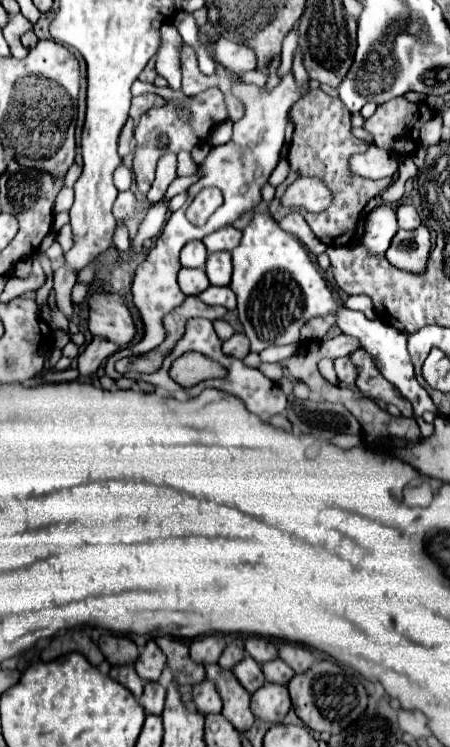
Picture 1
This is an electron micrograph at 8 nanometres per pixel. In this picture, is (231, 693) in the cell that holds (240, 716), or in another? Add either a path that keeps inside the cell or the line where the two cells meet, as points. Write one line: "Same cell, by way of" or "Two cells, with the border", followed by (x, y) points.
Same cell, by way of (237, 705)

